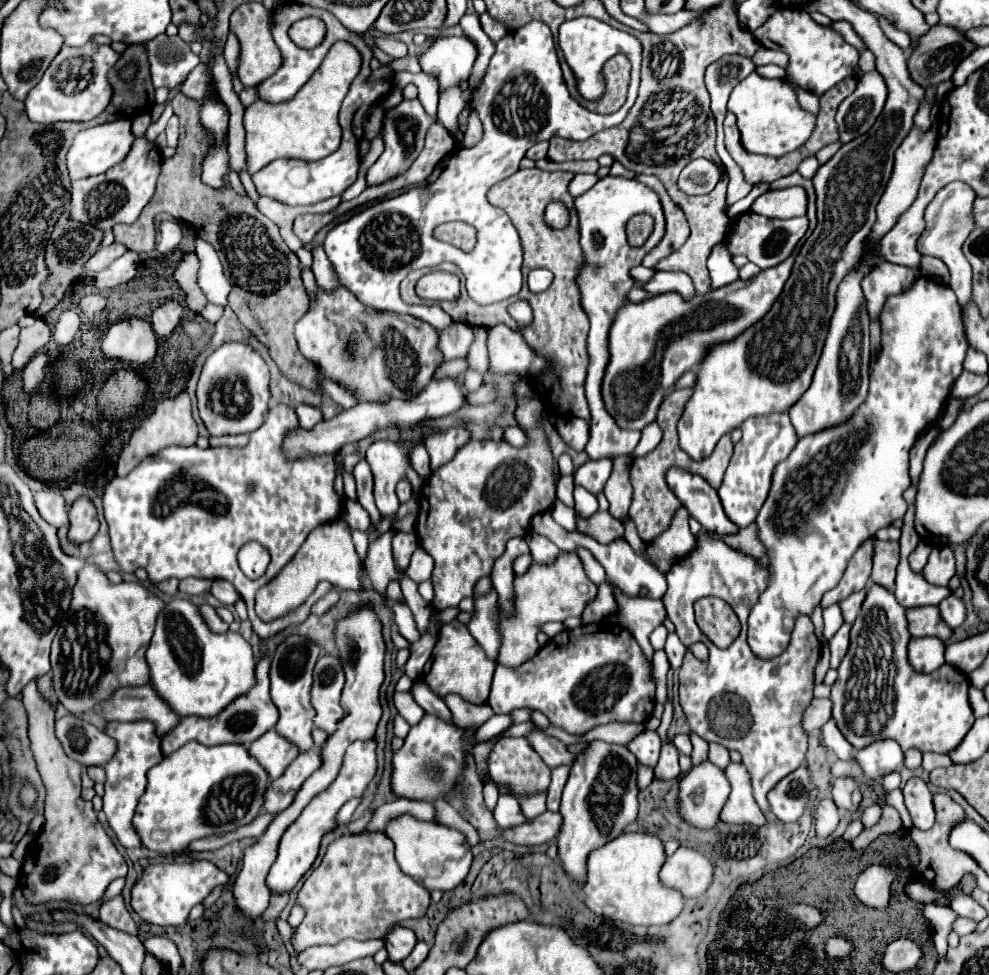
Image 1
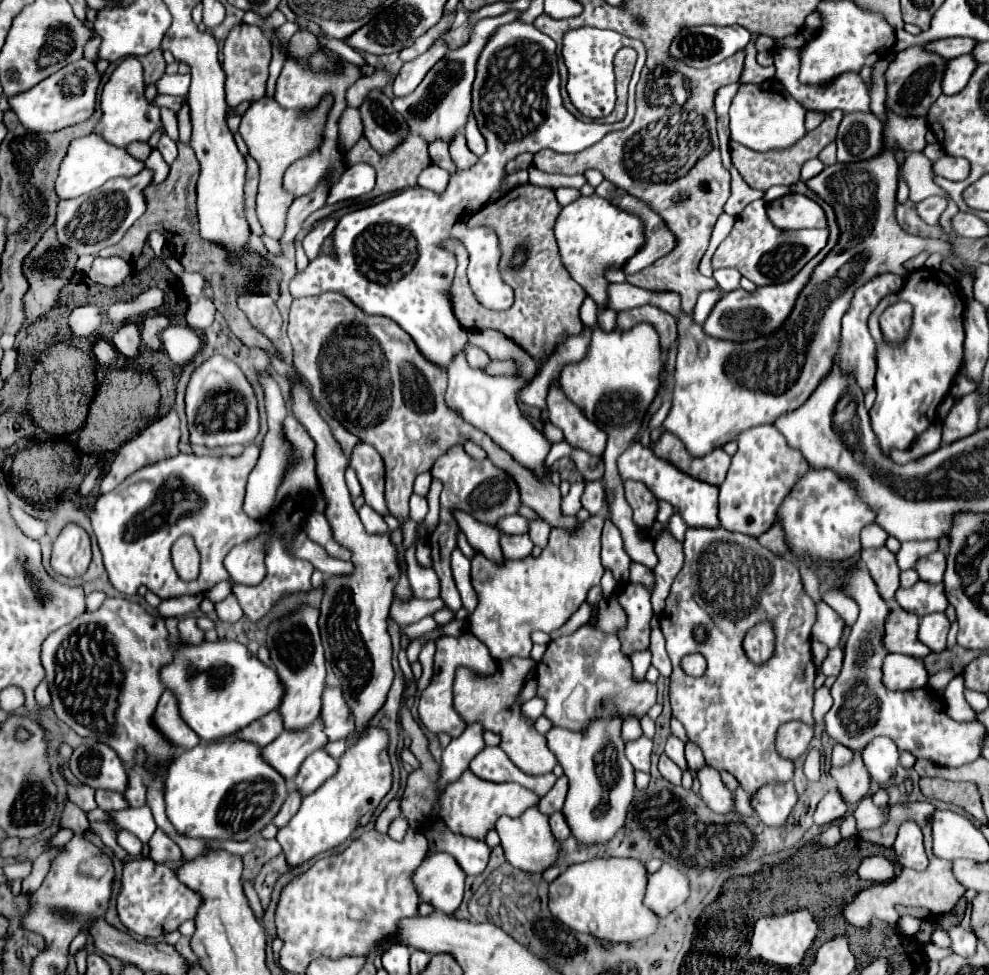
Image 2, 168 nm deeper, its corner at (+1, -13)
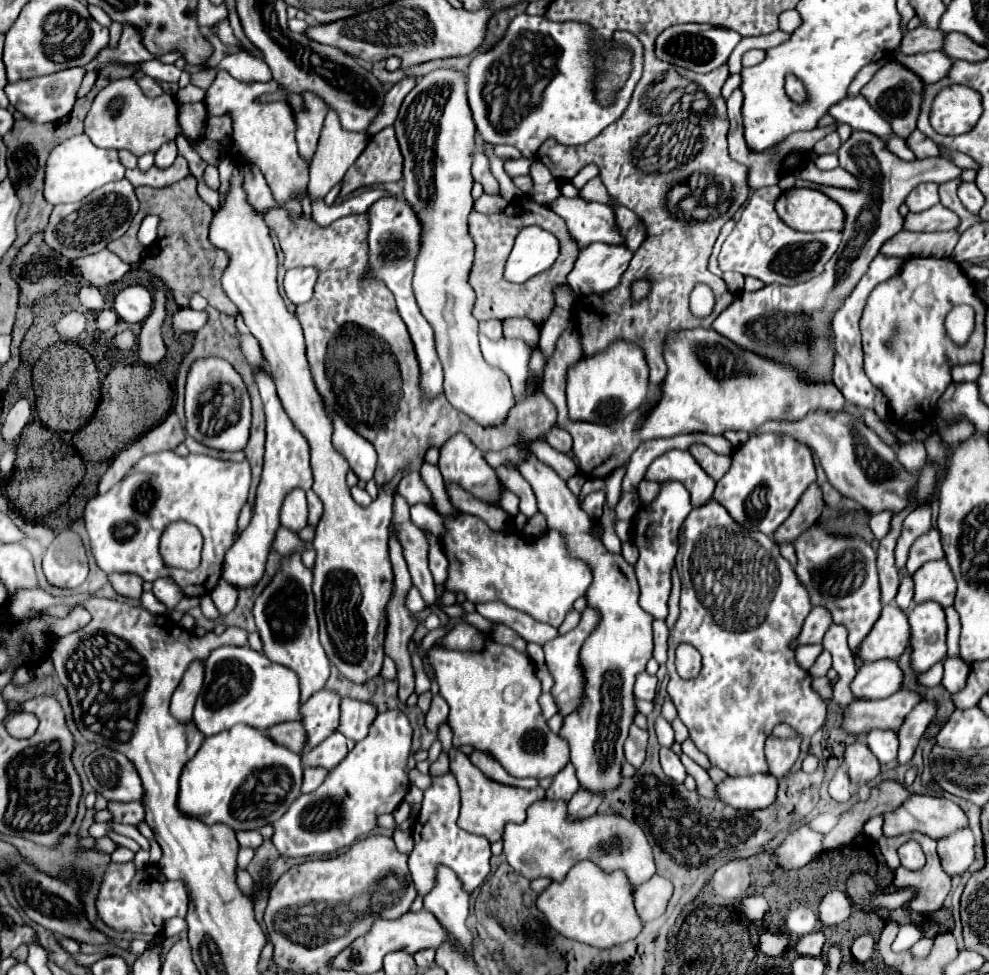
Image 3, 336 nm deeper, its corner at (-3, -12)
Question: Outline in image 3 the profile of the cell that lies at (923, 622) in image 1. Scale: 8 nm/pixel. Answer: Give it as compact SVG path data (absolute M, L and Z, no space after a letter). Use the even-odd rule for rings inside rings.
M888 604L882 608L878 622L866 636L860 648L860 658L866 662L882 658L896 660L906 648L910 648L910 640L912 630L908 624L908 614L896 604Z

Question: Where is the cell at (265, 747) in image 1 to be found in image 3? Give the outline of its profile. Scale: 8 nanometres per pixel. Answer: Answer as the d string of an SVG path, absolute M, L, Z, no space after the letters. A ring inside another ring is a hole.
M332 690L316 692L300 710L300 722L308 736L308 748L314 748L338 728L340 696Z

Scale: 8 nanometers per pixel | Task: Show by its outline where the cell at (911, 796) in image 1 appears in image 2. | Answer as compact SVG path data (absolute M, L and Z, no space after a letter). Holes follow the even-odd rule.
M906 821L900 825L898 837L892 849L902 867L916 869L916 871L924 871L928 867L928 857L922 845L922 833L914 821Z

